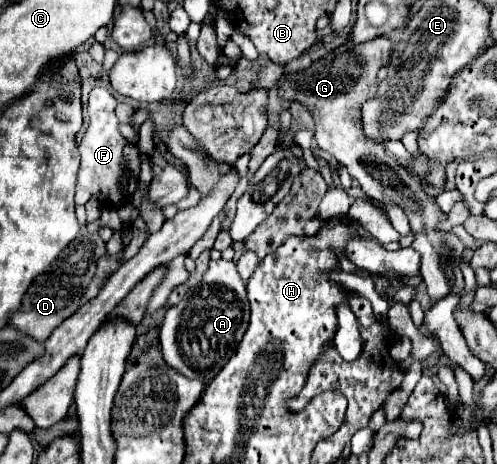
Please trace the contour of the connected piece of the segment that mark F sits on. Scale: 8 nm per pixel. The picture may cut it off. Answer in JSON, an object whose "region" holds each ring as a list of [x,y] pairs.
{"region":[[[96,87],[90,93],[90,127],[80,143],[80,171],[78,171],[78,183],[86,187],[94,199],[102,201],[104,205],[118,205],[124,199],[120,177],[126,171],[126,157],[124,157],[124,145],[126,139],[118,131],[118,119],[116,119],[116,99],[102,87]]]}

